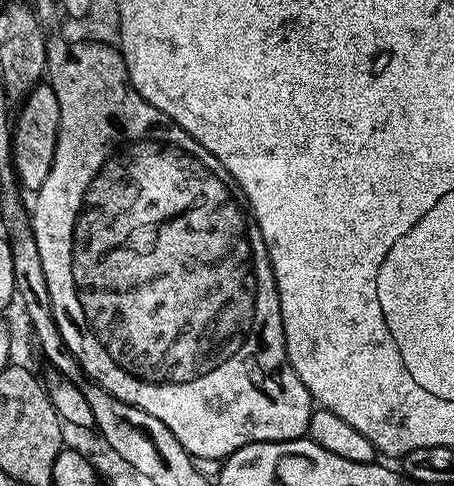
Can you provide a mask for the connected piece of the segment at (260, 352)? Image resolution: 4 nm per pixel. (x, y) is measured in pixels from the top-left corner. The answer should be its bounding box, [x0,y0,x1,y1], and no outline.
[30,37,314,461]

